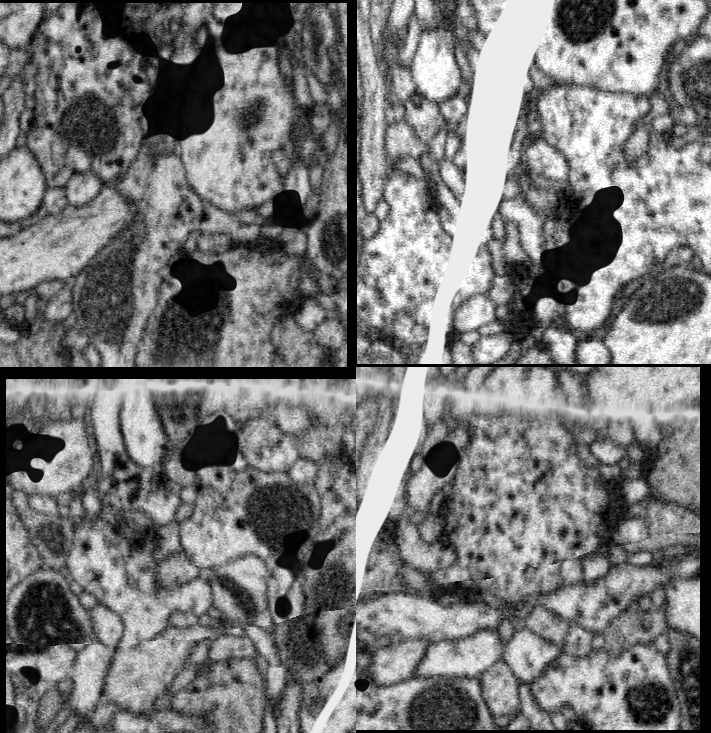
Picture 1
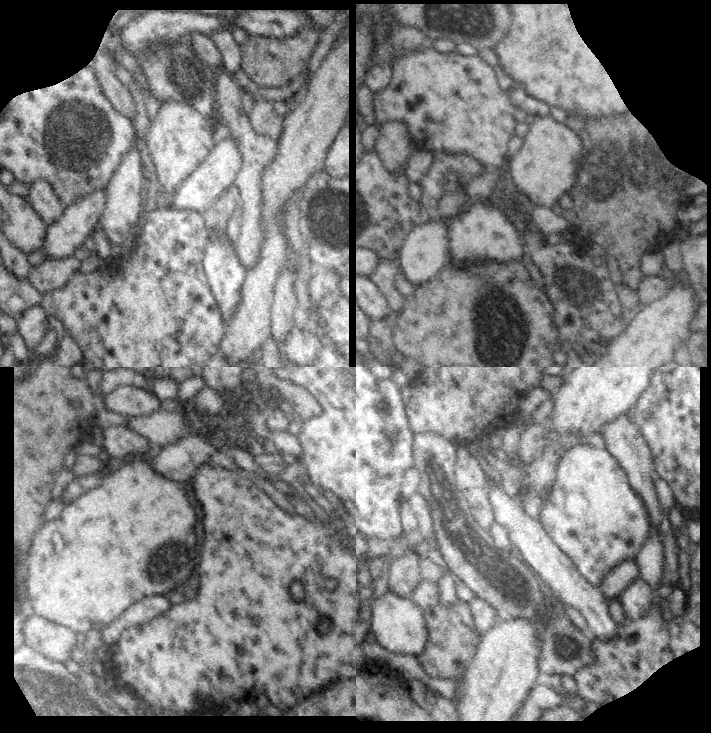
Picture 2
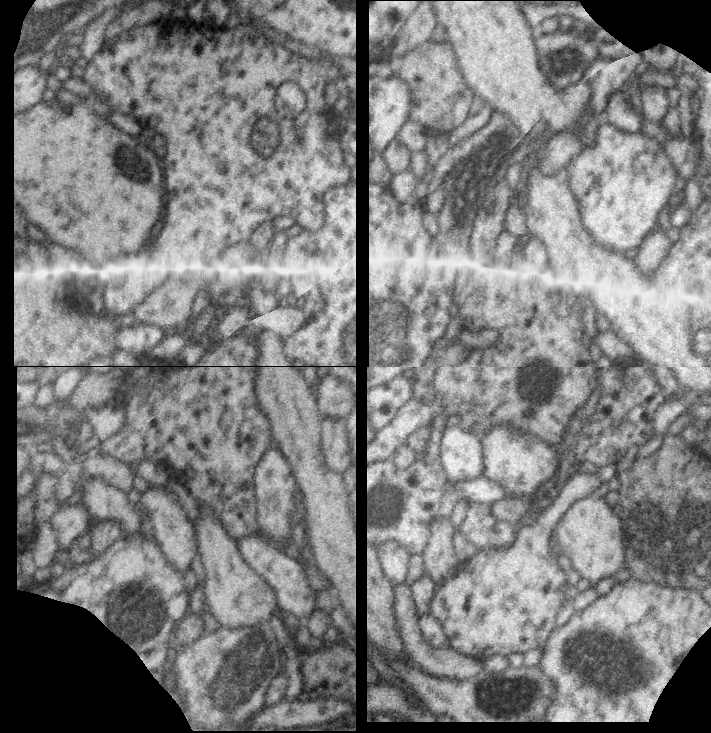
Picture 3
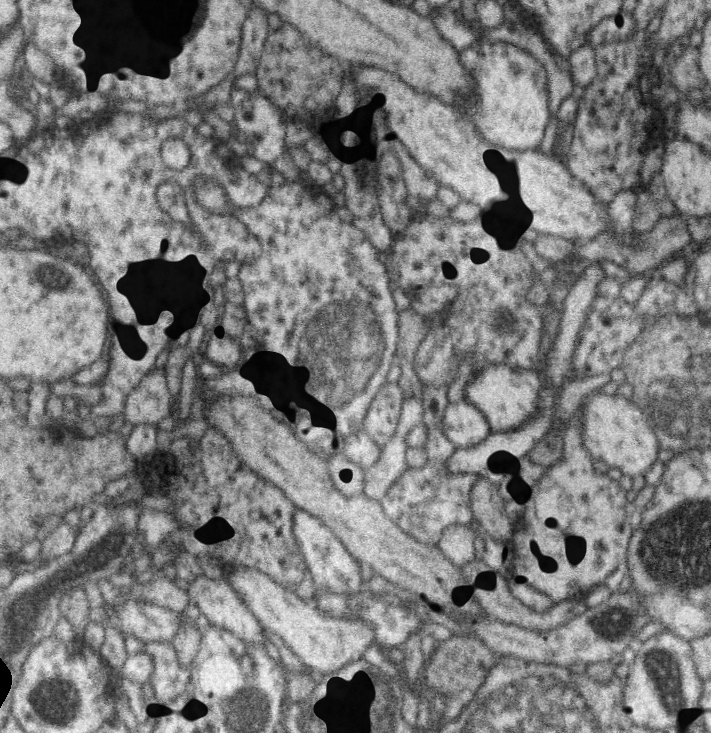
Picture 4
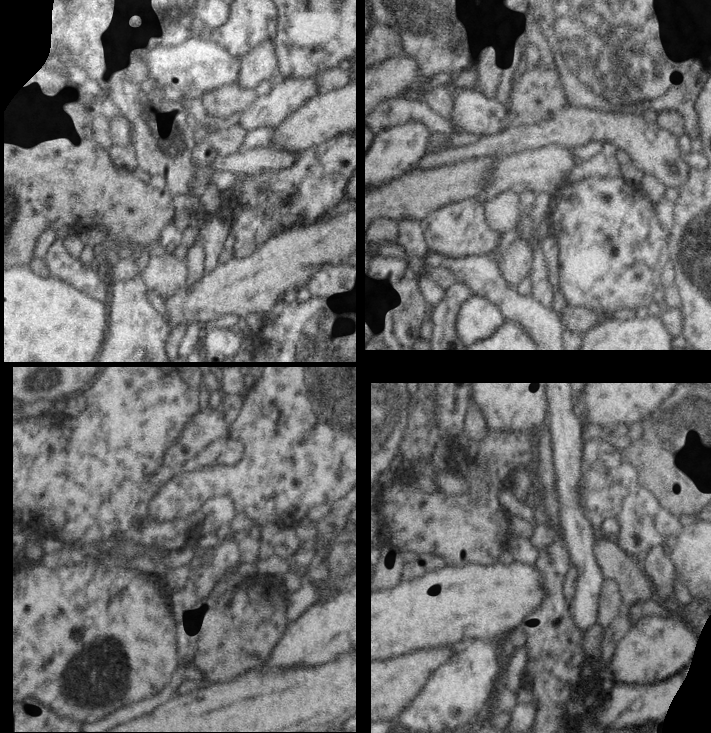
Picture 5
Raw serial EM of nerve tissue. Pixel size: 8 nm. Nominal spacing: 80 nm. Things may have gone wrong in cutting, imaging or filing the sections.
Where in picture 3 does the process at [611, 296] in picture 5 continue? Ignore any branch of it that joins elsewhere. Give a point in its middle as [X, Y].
[506, 600]

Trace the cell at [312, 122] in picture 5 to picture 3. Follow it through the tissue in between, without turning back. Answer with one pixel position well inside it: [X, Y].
[236, 596]

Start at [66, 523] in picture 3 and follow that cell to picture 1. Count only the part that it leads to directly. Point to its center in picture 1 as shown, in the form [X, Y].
[528, 656]

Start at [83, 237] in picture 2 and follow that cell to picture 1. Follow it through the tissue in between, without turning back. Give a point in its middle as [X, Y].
[468, 657]

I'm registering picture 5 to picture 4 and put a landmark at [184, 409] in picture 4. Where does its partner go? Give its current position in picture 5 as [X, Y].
[202, 278]

